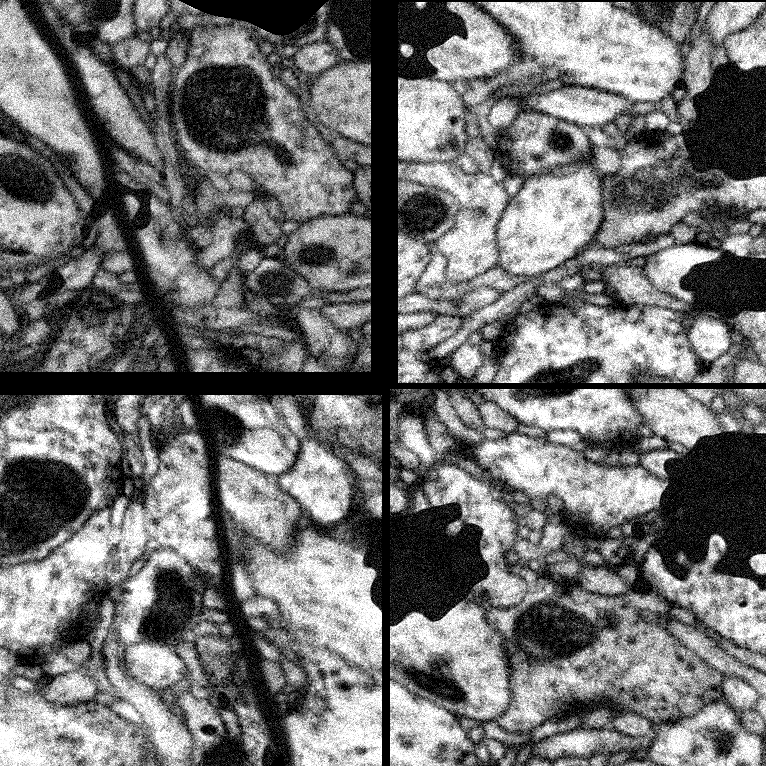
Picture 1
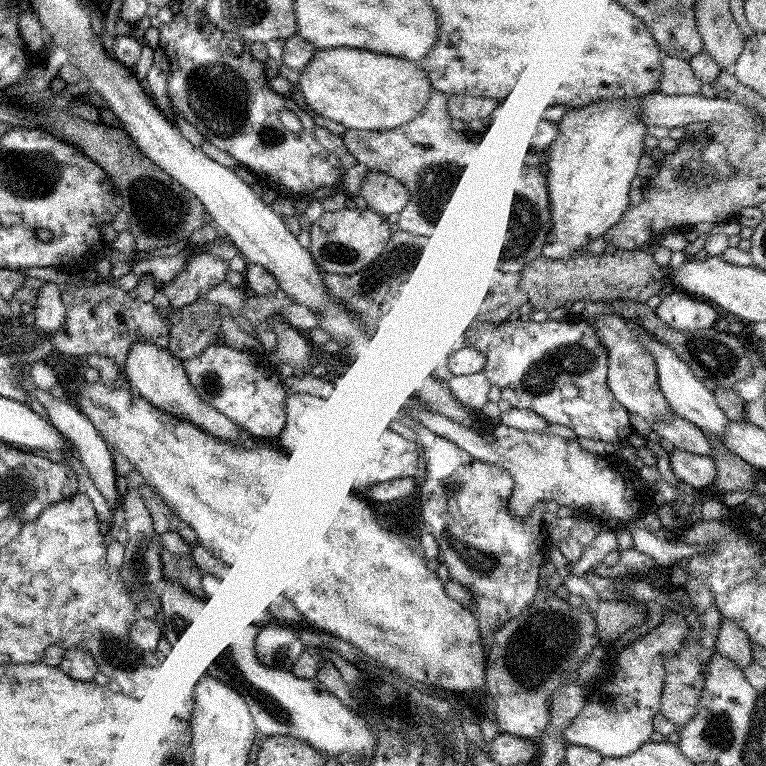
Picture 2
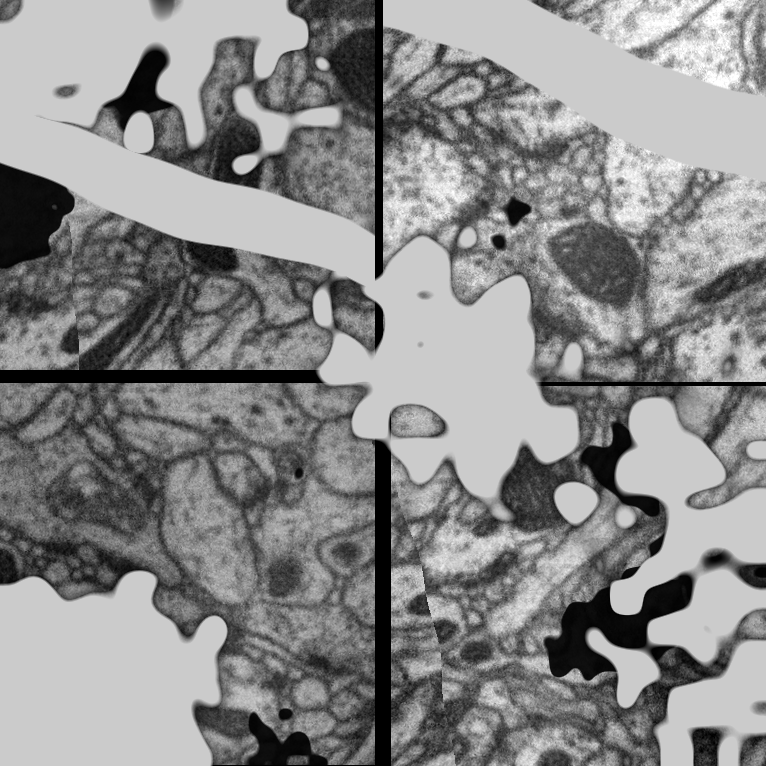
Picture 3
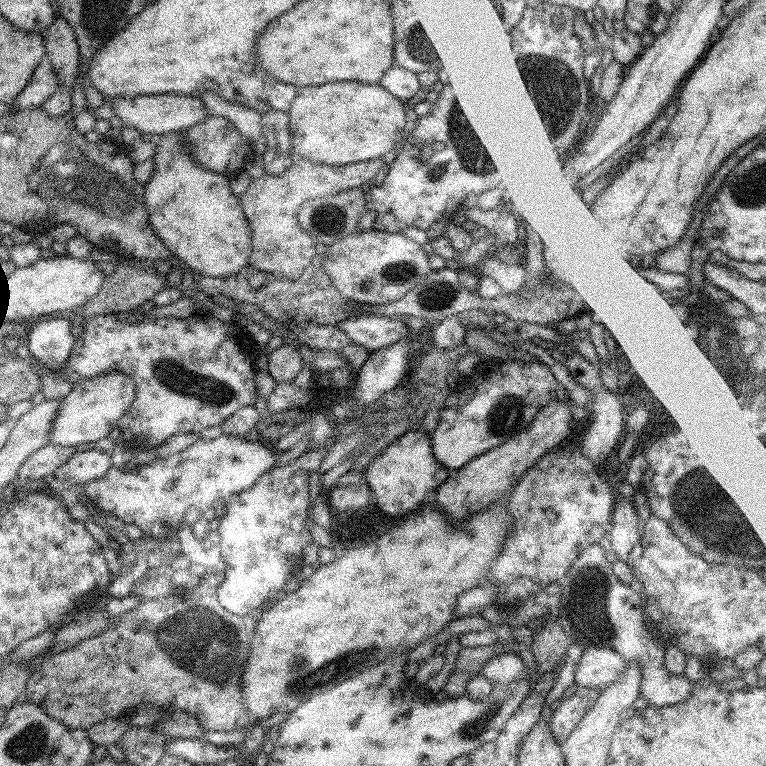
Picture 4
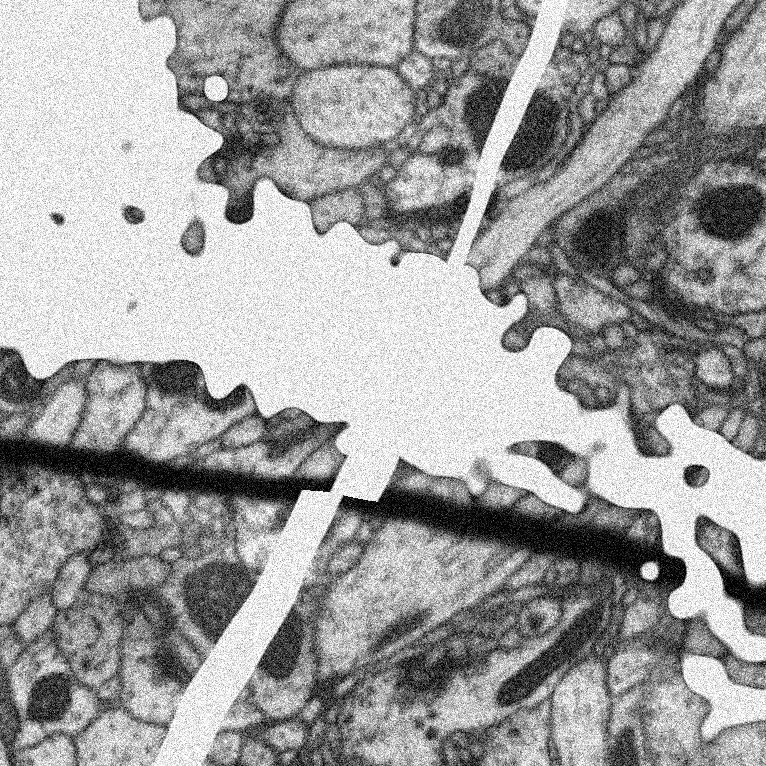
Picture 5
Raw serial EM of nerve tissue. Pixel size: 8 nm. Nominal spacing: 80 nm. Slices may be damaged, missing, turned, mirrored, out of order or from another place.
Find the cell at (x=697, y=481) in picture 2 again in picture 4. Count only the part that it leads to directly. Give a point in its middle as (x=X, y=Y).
(x=87, y=466)

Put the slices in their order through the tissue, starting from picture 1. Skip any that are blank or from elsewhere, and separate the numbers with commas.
1, 4, 3, 5, 2

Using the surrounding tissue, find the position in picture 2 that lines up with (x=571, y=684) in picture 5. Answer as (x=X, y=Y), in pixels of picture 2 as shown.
(x=231, y=713)

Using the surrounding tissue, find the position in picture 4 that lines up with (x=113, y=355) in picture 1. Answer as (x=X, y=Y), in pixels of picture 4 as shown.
(x=632, y=387)

